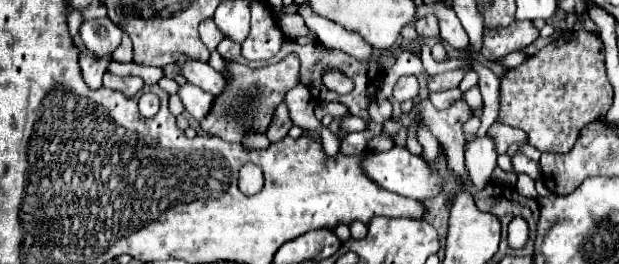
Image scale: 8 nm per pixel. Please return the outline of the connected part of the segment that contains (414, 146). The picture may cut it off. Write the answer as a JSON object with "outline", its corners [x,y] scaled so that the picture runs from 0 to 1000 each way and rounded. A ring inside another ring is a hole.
{"outline":[[[675,443],[672,458],[659,485],[659,568],[666,576],[669,587],[679,591],[682,583],[682,553],[679,553],[679,538],[672,530],[672,504],[674,504],[674,477],[675,477]]]}

